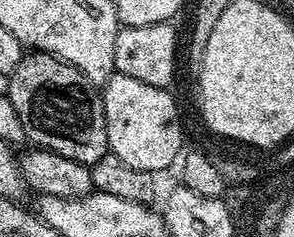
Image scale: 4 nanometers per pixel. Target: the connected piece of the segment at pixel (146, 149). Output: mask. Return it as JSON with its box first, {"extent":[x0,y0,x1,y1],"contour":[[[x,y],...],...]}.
{"extent":[100,71,183,175],"contour":[[[115,71],[101,86],[100,92],[109,152],[124,159],[128,167],[155,175],[161,174],[161,169],[168,168],[174,160],[179,160],[183,152],[182,121],[178,118],[178,105],[169,88],[152,87],[152,83],[140,83],[140,79],[132,79],[132,75]]]}

